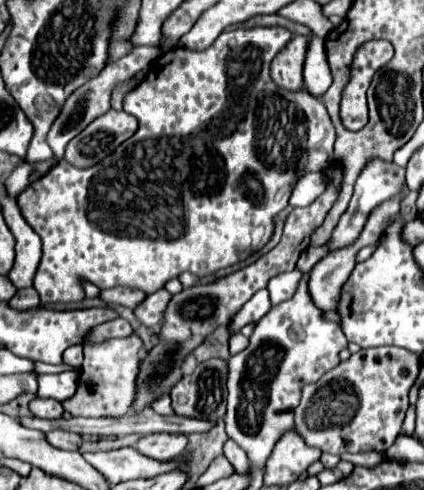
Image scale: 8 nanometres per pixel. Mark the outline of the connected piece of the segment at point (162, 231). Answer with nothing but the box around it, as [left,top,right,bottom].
[16,27,336,305]

